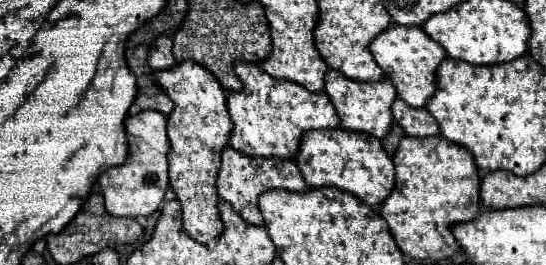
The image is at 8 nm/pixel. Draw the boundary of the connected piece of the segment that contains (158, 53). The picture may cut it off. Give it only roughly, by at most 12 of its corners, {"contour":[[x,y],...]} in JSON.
{"contour":[[161,35],[149,51],[155,71],[177,63],[171,37]]}

